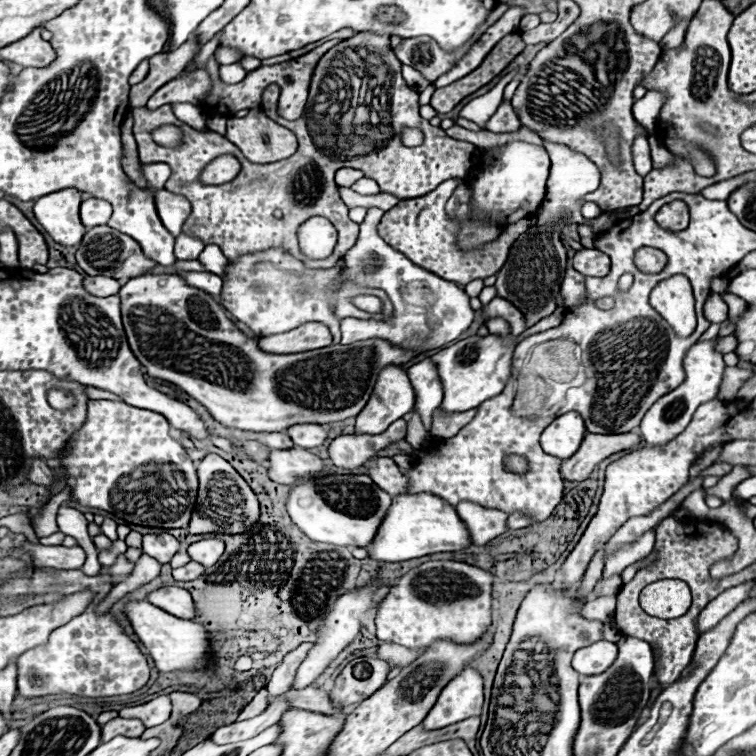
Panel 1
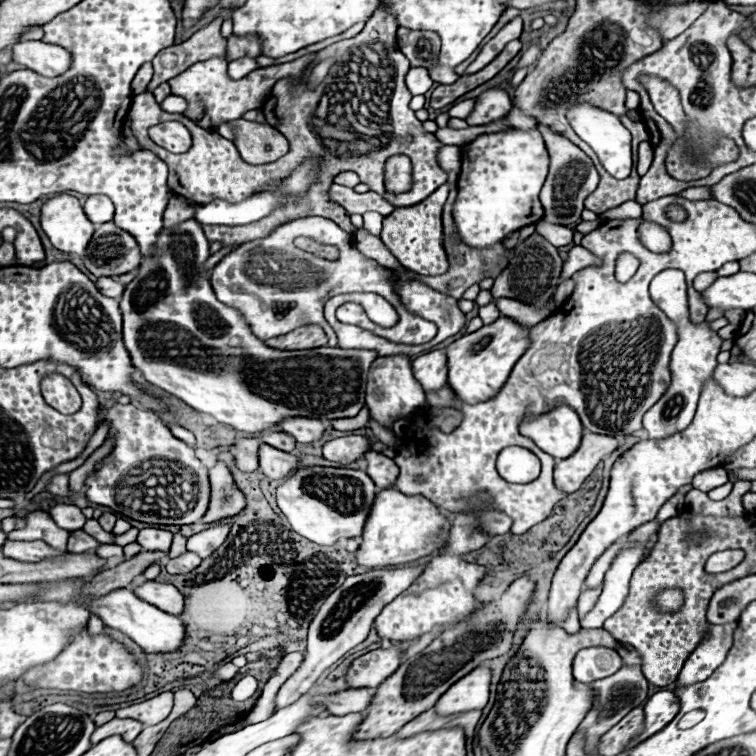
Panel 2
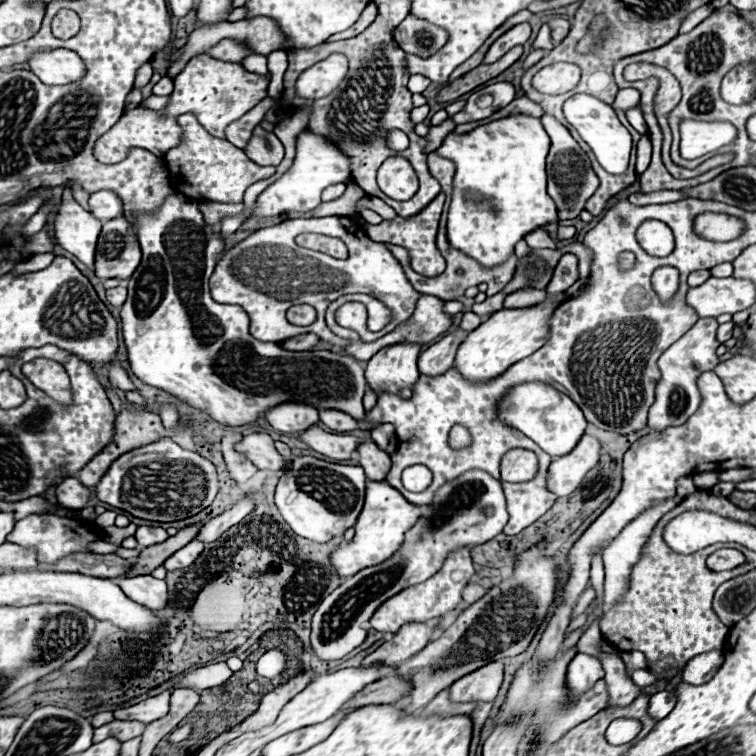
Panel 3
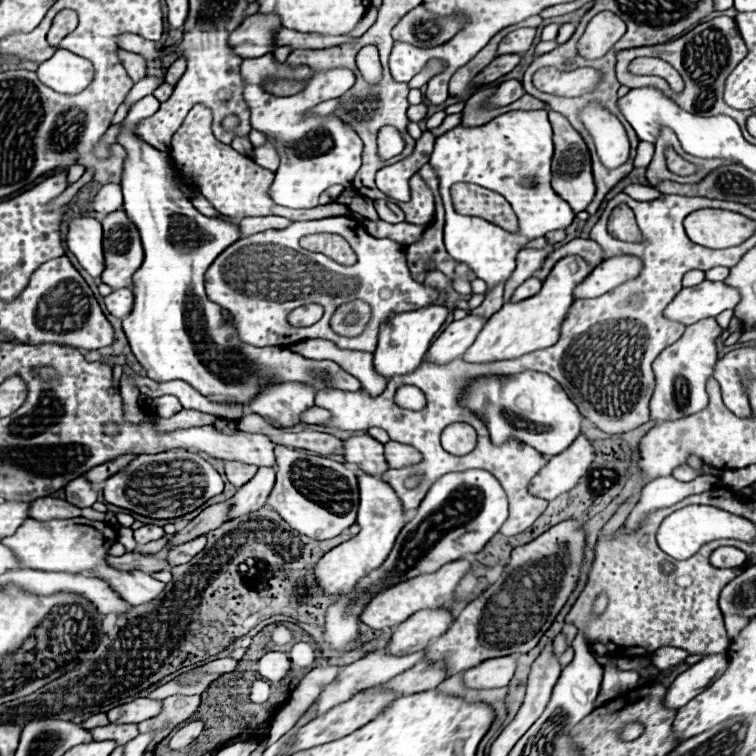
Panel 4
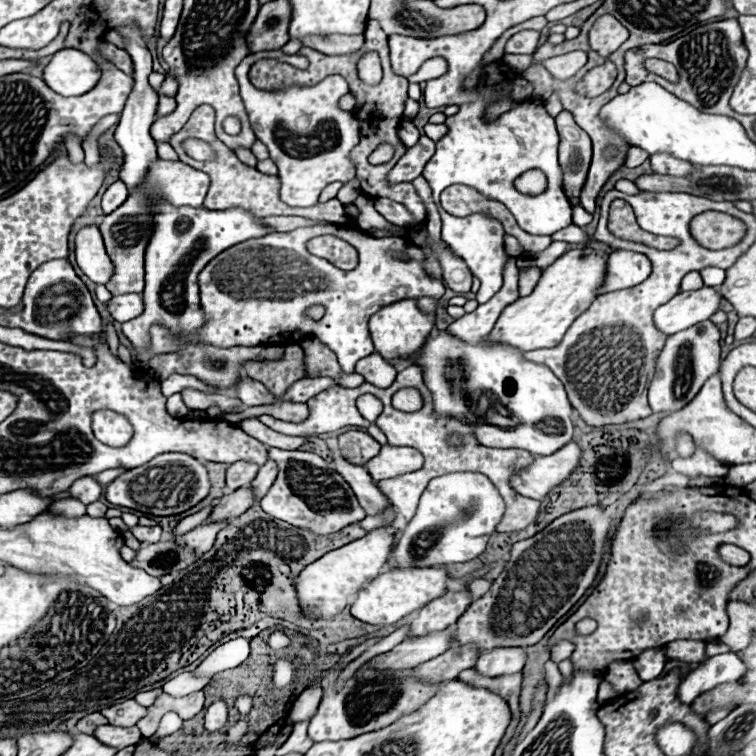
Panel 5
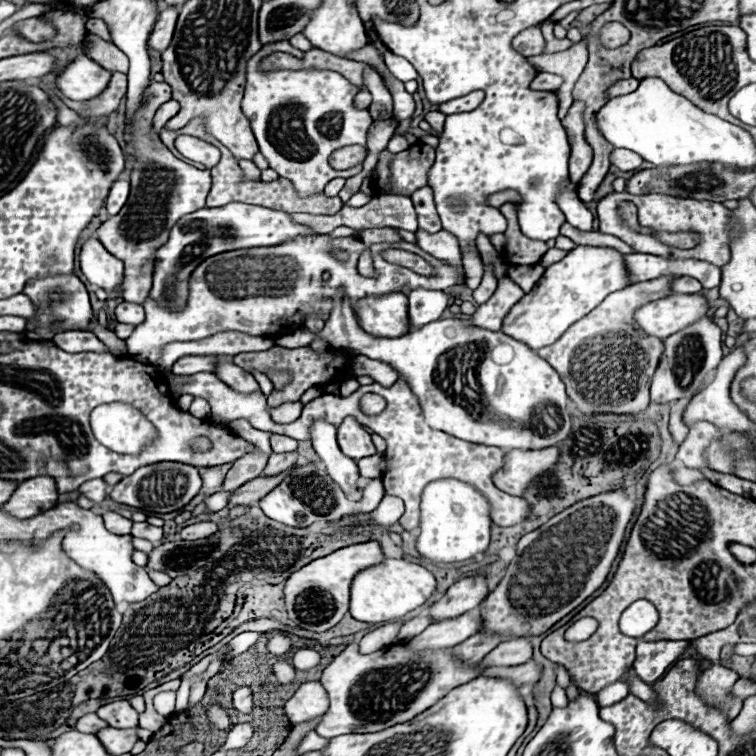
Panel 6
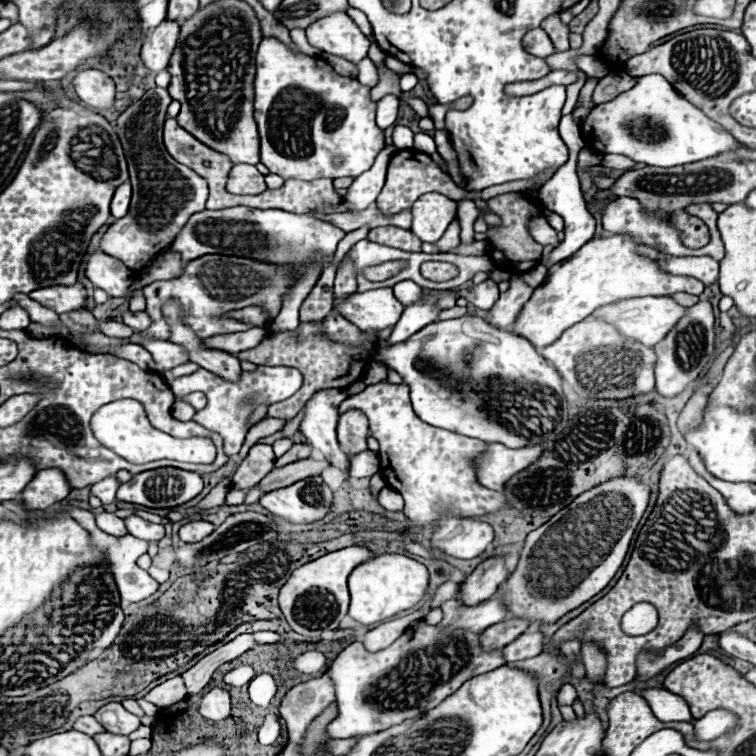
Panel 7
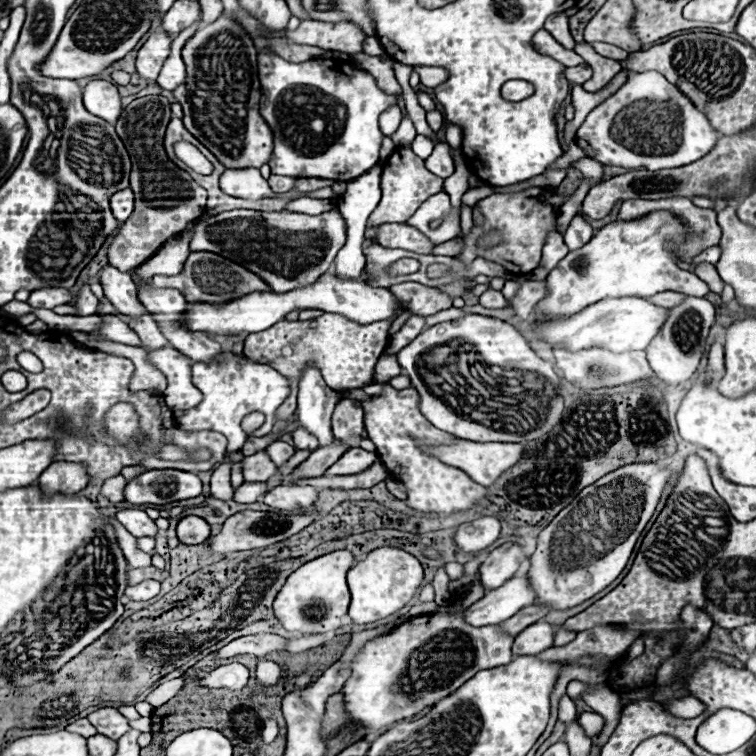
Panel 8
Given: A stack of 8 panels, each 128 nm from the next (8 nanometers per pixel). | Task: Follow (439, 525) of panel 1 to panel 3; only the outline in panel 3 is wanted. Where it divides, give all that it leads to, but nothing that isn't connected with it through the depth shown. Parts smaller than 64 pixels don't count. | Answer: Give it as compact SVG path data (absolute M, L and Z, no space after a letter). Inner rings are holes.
M368 480L364 508L354 524L356 536L346 546L340 544L332 552L330 564L334 566L334 570L340 578L348 578L348 576L354 576L356 572L360 572L362 568L382 564L400 548L400 544L404 542L404 532L410 530L412 524L418 522L418 518L420 518L420 506L410 504L396 488L390 488L390 484Z

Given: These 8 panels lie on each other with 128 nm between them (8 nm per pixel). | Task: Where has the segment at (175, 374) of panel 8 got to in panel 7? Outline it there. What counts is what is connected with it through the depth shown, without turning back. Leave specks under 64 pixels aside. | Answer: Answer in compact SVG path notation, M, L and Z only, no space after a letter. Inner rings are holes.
M124 344L122 348L110 352L118 358L124 358L124 360L130 360L134 364L138 364L142 370L156 370L158 372L158 366L154 362L154 358L150 356L150 352L146 352L142 346L136 346L136 344ZM190 392L186 396L176 396L176 400L182 400L182 402L188 402L192 404L196 410L202 410L206 406L206 396L204 392Z

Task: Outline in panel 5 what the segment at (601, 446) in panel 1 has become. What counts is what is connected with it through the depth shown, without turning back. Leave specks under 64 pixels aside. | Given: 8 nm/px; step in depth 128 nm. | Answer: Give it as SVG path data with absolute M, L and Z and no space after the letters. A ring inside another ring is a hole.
M568 442L550 456L536 456L532 464L518 470L514 478L510 478L510 488L526 498L542 500L546 492L572 474L572 470L578 466L578 458L580 448L574 442Z

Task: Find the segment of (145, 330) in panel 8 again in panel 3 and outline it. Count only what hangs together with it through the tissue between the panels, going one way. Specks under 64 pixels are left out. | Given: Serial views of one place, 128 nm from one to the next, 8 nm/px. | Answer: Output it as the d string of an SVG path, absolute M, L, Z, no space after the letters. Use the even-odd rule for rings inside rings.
M124 286L110 288L110 290L106 290L106 298L114 308L120 308L126 302L126 288Z

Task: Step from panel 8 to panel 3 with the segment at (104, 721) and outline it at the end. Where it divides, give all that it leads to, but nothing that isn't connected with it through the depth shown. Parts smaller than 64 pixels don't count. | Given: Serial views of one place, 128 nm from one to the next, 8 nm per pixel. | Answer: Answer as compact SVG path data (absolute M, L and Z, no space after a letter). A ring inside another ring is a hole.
M162 692L158 696L152 696L144 702L138 702L130 708L120 708L114 712L116 720L138 720L142 724L150 724L154 720L160 720L168 714L170 708L170 692Z

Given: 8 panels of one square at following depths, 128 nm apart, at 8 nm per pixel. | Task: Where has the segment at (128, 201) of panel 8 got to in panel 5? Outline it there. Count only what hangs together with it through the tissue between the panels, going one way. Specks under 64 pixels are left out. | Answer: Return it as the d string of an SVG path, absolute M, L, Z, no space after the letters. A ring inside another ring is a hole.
M120 180L114 182L114 184L104 192L104 196L102 196L102 210L104 210L104 214L114 212L114 208L122 206L126 198L128 198L128 188L126 188L126 184L122 184Z

